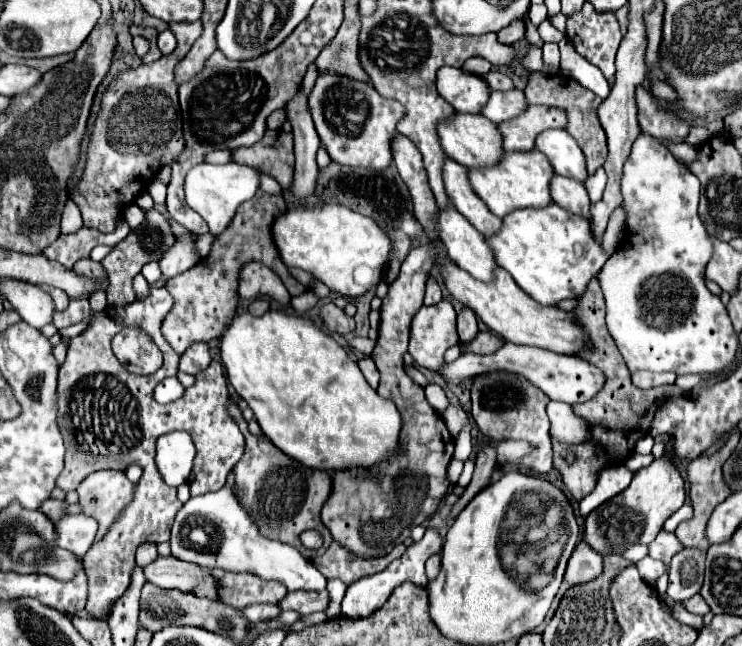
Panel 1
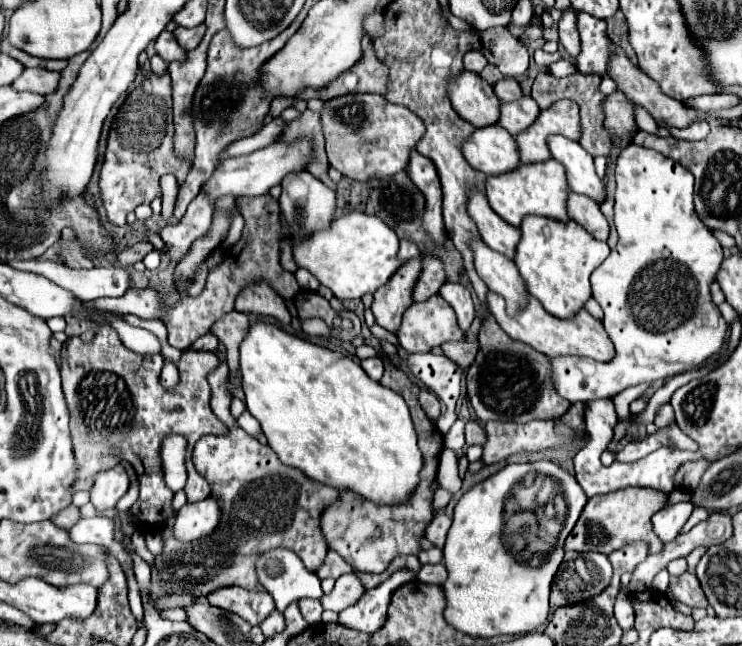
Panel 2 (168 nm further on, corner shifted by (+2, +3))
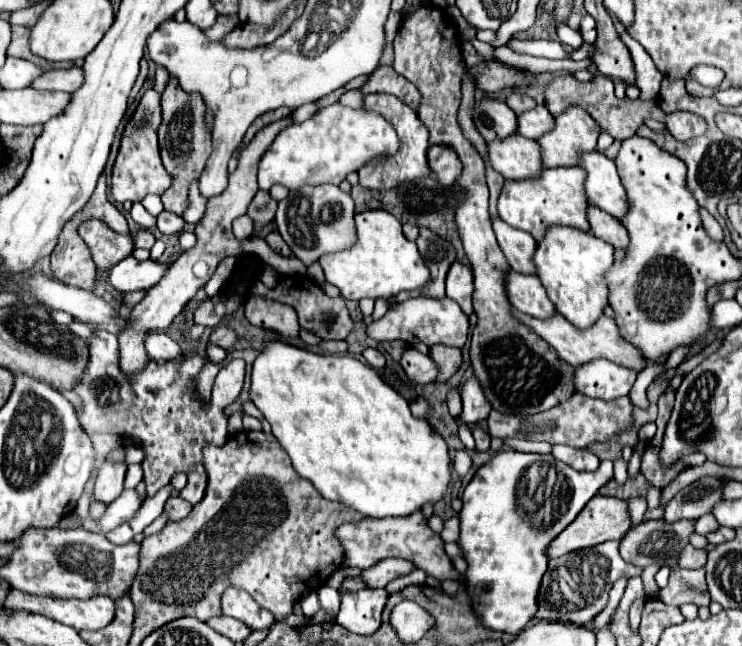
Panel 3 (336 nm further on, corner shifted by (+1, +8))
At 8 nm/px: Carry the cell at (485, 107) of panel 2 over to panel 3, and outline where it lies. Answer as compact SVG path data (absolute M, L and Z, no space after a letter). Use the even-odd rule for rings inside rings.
M484 98L474 106L474 124L486 142L518 134L516 114L496 98Z

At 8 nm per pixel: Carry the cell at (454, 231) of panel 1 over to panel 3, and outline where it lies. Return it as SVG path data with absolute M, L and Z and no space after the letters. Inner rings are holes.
M508 270L506 290L512 306L522 314L540 320L546 320L556 314L556 306L550 302L538 276L528 276L528 274L518 274Z

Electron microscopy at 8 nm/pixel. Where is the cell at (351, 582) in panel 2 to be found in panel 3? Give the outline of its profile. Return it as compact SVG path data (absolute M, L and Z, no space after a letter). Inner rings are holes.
M384 558L378 564L374 564L368 570L364 570L360 576L364 578L368 588L384 588L388 582L392 582L394 578L410 574L414 568L416 566L410 560L404 560L404 558Z

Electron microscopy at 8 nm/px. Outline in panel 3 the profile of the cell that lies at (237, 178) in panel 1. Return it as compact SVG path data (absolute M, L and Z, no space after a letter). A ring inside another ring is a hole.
M332 104L318 110L312 118L300 124L284 128L268 152L260 160L258 186L270 190L274 184L282 184L288 190L298 190L304 184L340 184L350 172L360 170L368 162L380 156L392 156L400 148L394 126L374 110L348 108Z

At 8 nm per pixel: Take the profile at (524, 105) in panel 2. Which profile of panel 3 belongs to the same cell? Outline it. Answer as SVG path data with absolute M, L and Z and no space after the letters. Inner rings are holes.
M536 106L518 116L518 134L524 138L538 140L546 132L554 130L554 116L546 110L546 106Z

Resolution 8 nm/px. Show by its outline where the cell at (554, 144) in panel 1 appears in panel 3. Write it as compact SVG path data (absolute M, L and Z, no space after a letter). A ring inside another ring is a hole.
M590 152L582 154L580 164L588 172L586 194L590 198L590 204L622 220L628 214L628 198L614 162L600 152Z

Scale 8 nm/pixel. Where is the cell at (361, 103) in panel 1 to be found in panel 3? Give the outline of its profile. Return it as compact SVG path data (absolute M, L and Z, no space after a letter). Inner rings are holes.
M368 94L364 100L364 108L382 114L396 128L402 146L400 146L398 154L394 154L390 158L378 158L378 160L366 164L362 170L358 170L360 184L370 190L392 190L402 182L410 182L410 180L428 176L430 174L430 166L428 166L428 158L426 158L426 152L430 148L428 130L418 120L418 114L414 110L410 110L410 106L406 106L402 100L388 96L388 94Z

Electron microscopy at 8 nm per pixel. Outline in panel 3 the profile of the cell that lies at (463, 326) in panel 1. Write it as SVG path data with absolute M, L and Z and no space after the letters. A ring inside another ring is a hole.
M454 262L446 276L446 296L458 302L458 306L464 310L464 314L472 314L472 290L474 290L474 276L470 266L462 262Z

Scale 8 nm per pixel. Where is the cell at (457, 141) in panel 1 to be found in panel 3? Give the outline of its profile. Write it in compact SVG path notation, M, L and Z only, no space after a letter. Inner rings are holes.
M510 136L488 144L490 164L506 180L530 180L538 178L544 170L542 150L536 140L522 136Z

